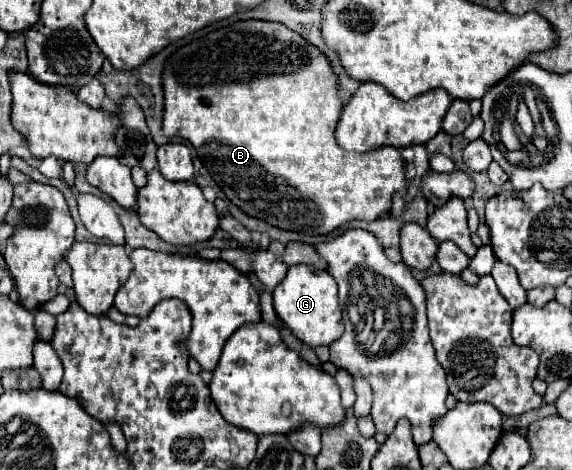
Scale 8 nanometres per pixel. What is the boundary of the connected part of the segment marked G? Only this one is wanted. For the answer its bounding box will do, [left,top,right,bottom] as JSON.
[273,265,343,349]

